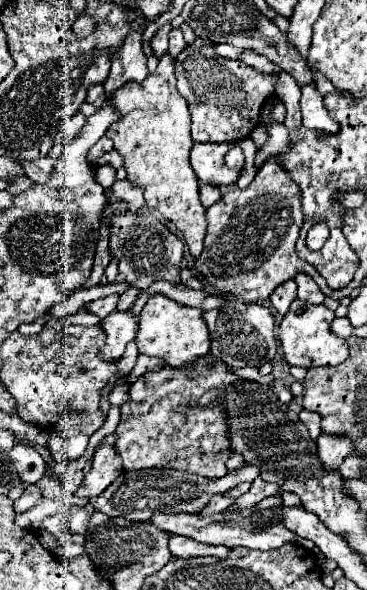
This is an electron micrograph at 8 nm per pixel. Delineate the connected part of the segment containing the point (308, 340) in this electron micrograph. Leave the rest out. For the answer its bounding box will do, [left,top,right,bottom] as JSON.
[278,299,348,369]

